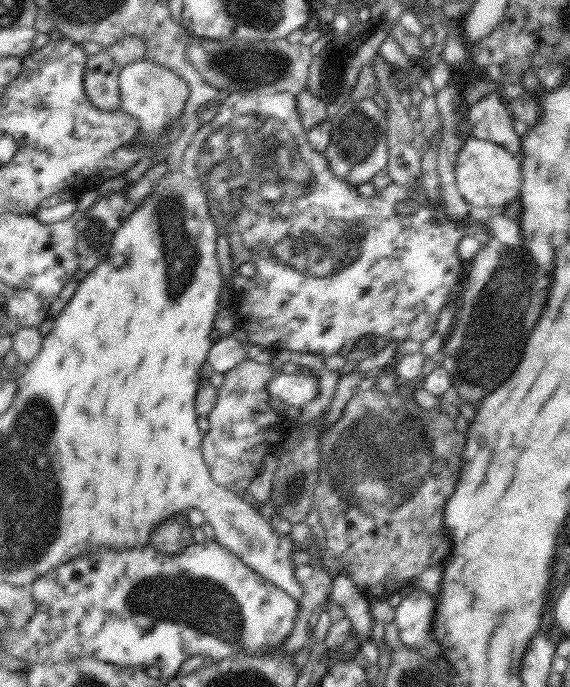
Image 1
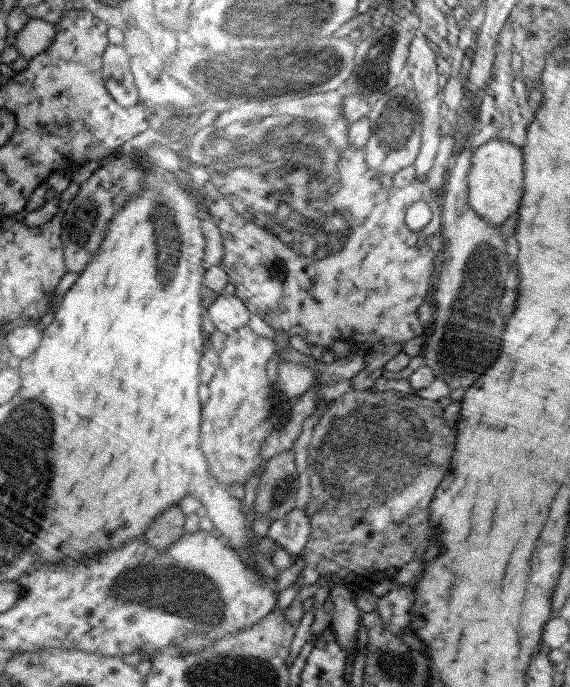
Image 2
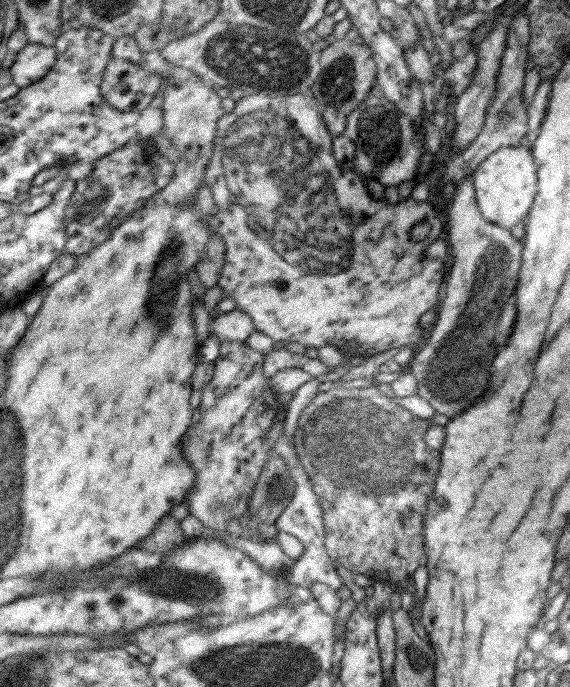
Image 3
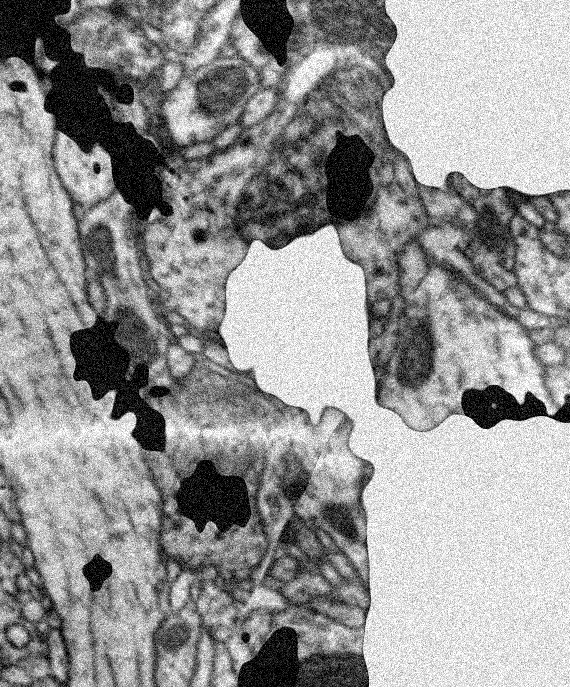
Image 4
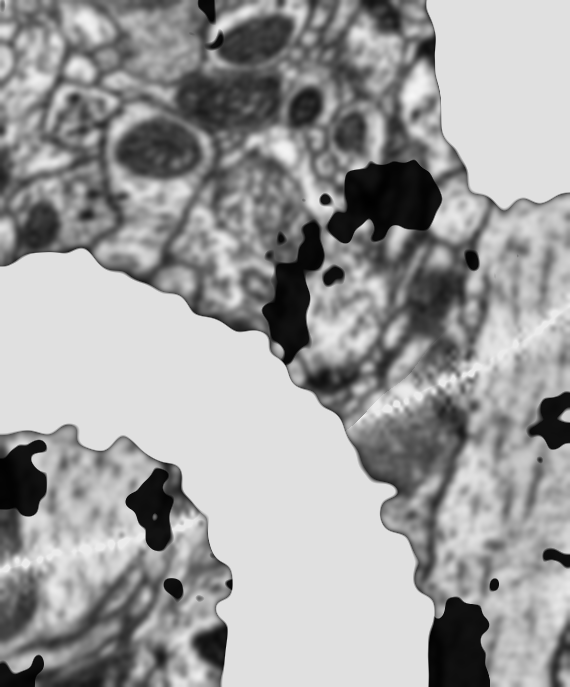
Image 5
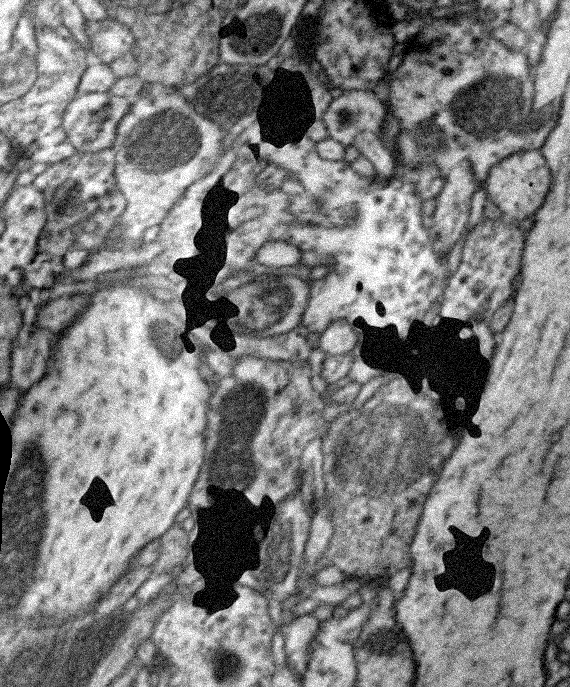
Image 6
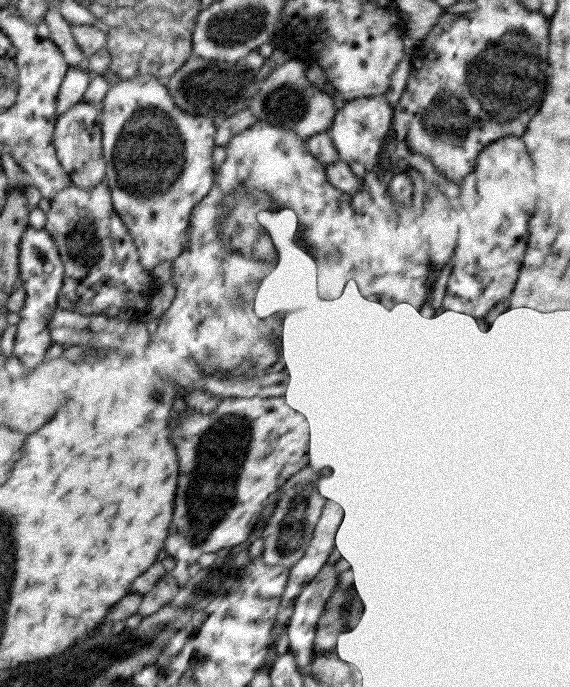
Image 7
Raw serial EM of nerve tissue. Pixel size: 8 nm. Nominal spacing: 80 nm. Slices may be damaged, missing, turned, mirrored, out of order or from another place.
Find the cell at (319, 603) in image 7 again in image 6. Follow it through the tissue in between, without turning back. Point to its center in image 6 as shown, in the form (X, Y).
(298, 635)

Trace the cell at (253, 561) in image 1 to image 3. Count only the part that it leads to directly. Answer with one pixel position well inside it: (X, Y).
(83, 452)

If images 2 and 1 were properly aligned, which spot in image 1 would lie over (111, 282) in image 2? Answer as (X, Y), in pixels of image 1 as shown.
(120, 296)

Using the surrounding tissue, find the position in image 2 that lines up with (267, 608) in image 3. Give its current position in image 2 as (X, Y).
(243, 618)

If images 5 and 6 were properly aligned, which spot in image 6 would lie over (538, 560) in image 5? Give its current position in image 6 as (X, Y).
(526, 555)

